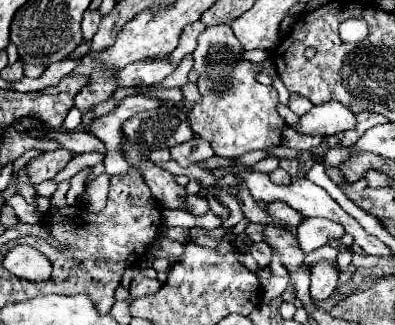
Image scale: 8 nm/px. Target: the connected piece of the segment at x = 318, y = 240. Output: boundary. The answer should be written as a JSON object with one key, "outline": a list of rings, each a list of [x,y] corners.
{"outline":[[[306,218],[298,225],[298,243],[309,254],[328,243],[328,239],[340,239],[345,234],[342,225],[326,218]]]}

